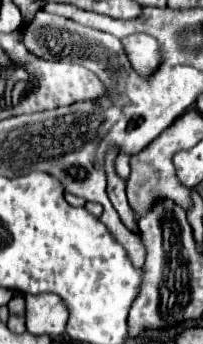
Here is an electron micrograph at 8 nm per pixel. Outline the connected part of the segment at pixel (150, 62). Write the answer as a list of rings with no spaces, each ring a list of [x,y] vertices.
[[[133,34],[133,36],[123,38],[121,42],[127,50],[127,56],[131,60],[133,70],[141,78],[149,78],[161,66],[163,50],[161,50],[161,44],[153,36]]]

